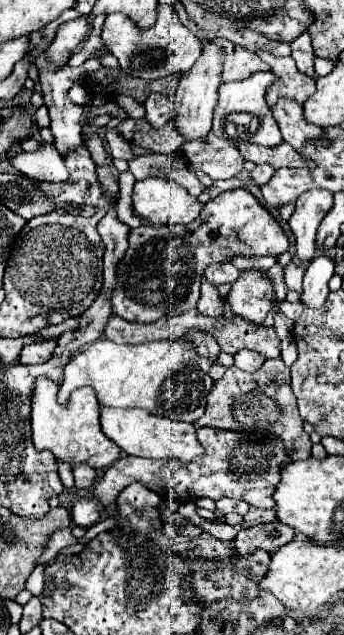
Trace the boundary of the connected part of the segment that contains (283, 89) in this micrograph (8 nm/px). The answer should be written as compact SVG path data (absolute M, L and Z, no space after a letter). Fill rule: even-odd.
M259 52L259 56L271 66L271 72L279 78L267 90L267 104L271 108L283 96L295 100L297 104L303 104L303 100L307 100L315 92L315 78L299 72L291 58L273 58L269 52Z

